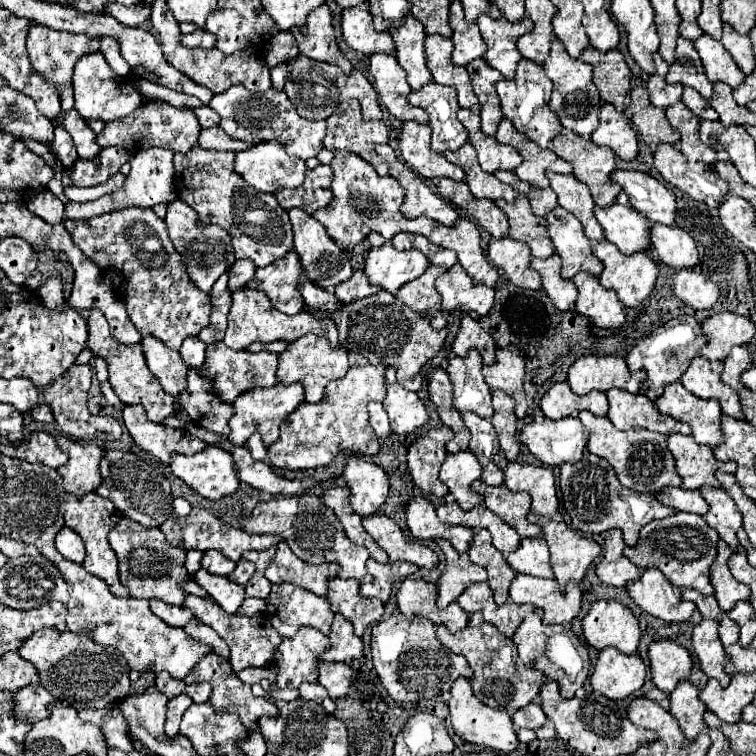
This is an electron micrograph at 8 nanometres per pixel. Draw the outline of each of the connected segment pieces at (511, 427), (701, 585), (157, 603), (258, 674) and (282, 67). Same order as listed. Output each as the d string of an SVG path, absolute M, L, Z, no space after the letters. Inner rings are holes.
M493 390L493 408L495 414L491 418L493 428L499 436L501 450L505 452L505 458L513 462L519 454L519 442L517 442L517 418L513 414L515 402L501 390Z
M675 512L669 518L643 526L639 542L635 546L625 546L623 556L639 568L659 568L673 586L695 588L701 594L713 594L713 586L709 582L709 566L715 560L717 540L717 532L707 526L703 516Z
M159 598L151 600L151 612L157 614L161 620L165 620L169 626L175 626L175 628L183 628L193 618L193 612L189 608L171 606L171 604L165 604Z
M245 668L237 674L245 684L257 684L261 682L263 678L269 678L269 680L275 680L275 674L269 670L269 668Z
M281 62L279 66L271 66L269 72L271 72L273 88L275 88L275 90L283 90L283 86L285 86L285 82L287 82L287 64Z

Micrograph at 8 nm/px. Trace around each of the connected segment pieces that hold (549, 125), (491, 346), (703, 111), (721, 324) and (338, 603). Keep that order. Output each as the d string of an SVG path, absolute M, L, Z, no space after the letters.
M523 58L517 64L515 78L511 78L511 80L503 78L503 80L499 80L495 84L495 88L497 88L499 100L501 100L503 114L505 114L505 118L509 118L513 122L513 126L517 128L517 132L525 134L529 140L533 140L541 148L549 148L551 140L563 130L563 126L561 126L559 118L549 108L549 96L551 96L553 82L545 76L541 64Z
M463 314L459 332L457 332L455 340L451 342L451 352L457 354L457 356L467 356L467 352L471 348L479 350L479 354L483 356L485 364L495 362L497 346L493 342L493 338L469 314Z
M683 88L683 104L693 112L693 114L697 114L699 118L707 118L707 120L717 120L719 116L717 116L717 112L711 108L711 104L709 104L709 100L705 100L705 98L701 98L701 94L699 92L695 92L695 90L691 90L691 88Z
M735 312L713 314L701 324L701 328L707 336L707 344L699 354L709 360L725 360L733 346L747 344L755 334L755 324Z
M331 578L331 582L327 586L329 586L327 600L331 604L331 610L343 614L355 626L357 636L363 636L363 632L369 624L375 624L381 620L383 602L371 600L371 598L361 598L357 580Z

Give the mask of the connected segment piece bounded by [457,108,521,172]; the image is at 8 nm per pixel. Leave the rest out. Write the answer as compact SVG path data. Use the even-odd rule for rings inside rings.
M461 108L457 112L457 118L463 122L463 126L469 132L469 142L477 150L479 164L485 172L495 170L515 170L521 164L521 156L513 146L499 144L493 136L485 136L479 128L479 114Z

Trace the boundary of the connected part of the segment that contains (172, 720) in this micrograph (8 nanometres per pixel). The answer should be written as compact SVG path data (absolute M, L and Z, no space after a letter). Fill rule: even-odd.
M183 694L168 701L165 726L165 733L167 736L173 737L179 733L183 712L191 706L191 702L193 702L193 700L187 698L187 696L183 696Z

